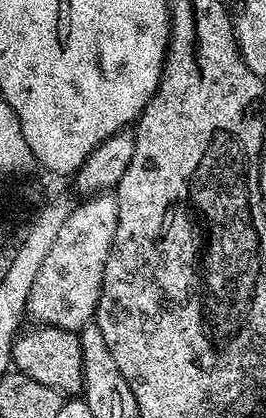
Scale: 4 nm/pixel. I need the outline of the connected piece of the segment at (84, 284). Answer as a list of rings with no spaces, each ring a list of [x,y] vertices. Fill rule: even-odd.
[[[98,193],[72,209],[61,228],[41,272],[33,280],[33,292],[27,297],[27,314],[40,327],[60,326],[62,330],[83,329],[95,317],[103,287],[107,257],[117,232],[117,199],[114,193]]]

